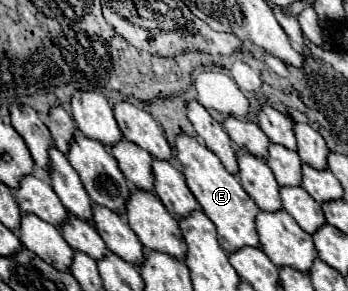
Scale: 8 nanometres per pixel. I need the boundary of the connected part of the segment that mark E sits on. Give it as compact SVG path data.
M185 134L177 138L177 158L183 164L183 176L189 190L197 198L205 216L217 226L217 240L221 248L227 254L233 254L245 246L261 248L259 236L255 230L255 218L259 214L259 206L243 190L239 180L225 170L221 160L211 150L207 150L197 138L191 138Z

